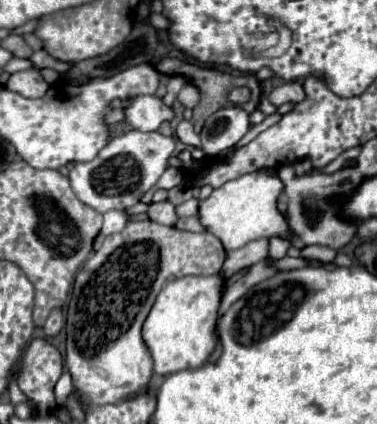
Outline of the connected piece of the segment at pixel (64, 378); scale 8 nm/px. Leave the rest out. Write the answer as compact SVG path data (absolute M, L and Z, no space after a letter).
M68 372L62 373L55 386L55 390L57 394L57 403L59 406L63 406L72 390L74 390L72 378Z

